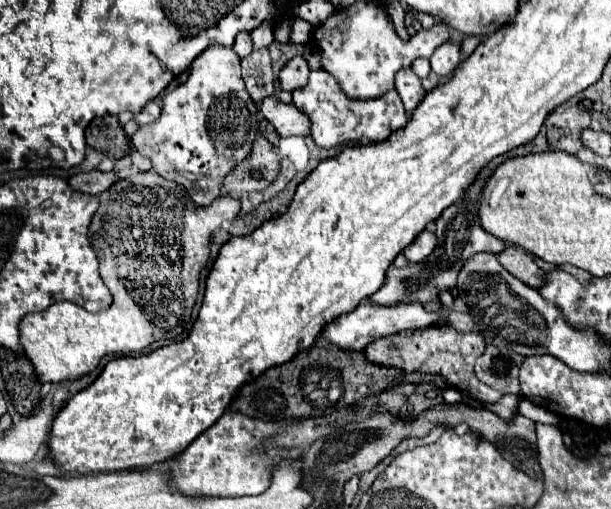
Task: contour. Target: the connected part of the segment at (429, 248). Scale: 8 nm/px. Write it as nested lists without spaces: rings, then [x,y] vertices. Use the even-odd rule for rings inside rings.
[[[423,230],[423,232],[403,250],[403,254],[405,254],[405,258],[407,258],[409,262],[423,262],[423,260],[433,252],[433,248],[435,248],[435,234],[429,232],[429,230]]]

